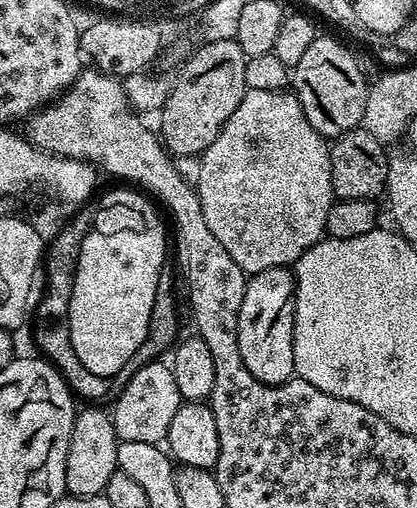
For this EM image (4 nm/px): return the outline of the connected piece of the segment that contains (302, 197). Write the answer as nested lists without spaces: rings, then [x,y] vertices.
[[[247,90],[246,95],[240,100],[236,112],[232,112],[232,116],[228,116],[224,128],[220,128],[220,136],[216,136],[216,140],[212,140],[210,147],[200,155],[196,189],[200,208],[204,212],[204,224],[208,224],[208,228],[212,228],[212,236],[216,236],[216,240],[220,240],[220,244],[224,244],[228,256],[232,256],[232,260],[236,260],[236,264],[240,264],[240,268],[247,276],[277,266],[290,268],[293,267],[300,256],[304,256],[304,252],[308,252],[308,248],[312,248],[317,242],[321,242],[326,234],[328,208],[336,201],[332,188],[330,146],[327,139],[318,134],[316,128],[312,128],[312,124],[308,124],[308,116],[304,116],[304,108],[300,108],[300,100],[293,92],[286,90],[277,90],[276,92]]]

